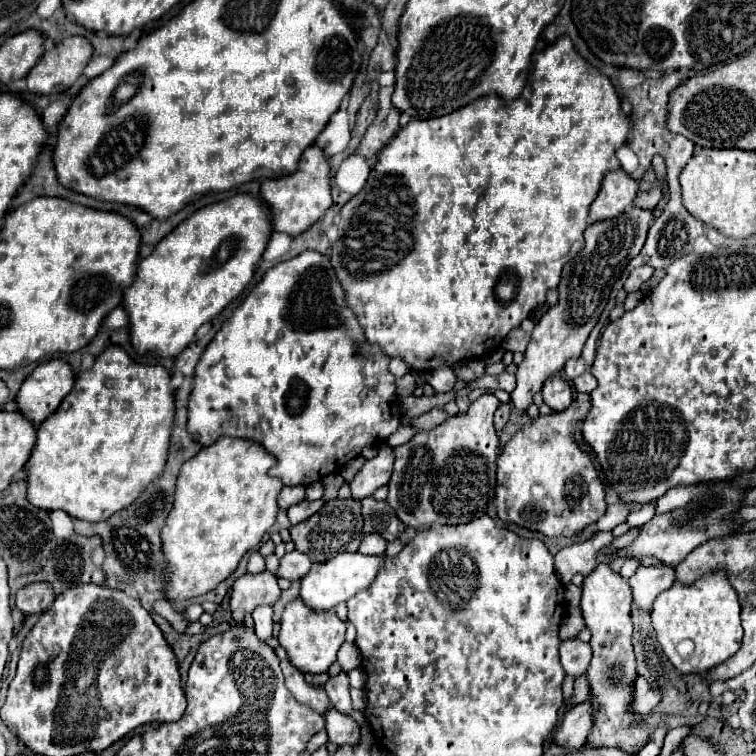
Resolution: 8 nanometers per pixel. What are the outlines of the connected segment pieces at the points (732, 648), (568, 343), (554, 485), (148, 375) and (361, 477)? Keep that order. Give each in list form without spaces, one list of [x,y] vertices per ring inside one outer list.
[[[721,568],[701,576],[693,584],[675,582],[669,590],[661,592],[653,602],[651,620],[657,640],[671,664],[683,674],[703,674],[741,648],[743,628],[739,610],[739,596],[727,578],[727,572]]]
[[[629,206],[621,216],[593,222],[585,230],[585,248],[563,268],[561,284],[557,288],[559,302],[549,308],[533,328],[531,342],[525,350],[525,360],[517,368],[517,386],[511,392],[511,402],[517,410],[525,412],[533,402],[533,394],[541,390],[545,378],[561,372],[567,360],[581,356],[583,344],[597,324],[613,284],[619,280],[623,268],[641,252],[653,218],[653,210]]]
[[[577,394],[573,404],[563,412],[552,412],[546,416],[539,416],[529,424],[523,424],[515,436],[505,444],[497,460],[497,488],[495,488],[495,506],[497,516],[503,524],[517,524],[529,530],[537,530],[545,536],[577,536],[585,526],[597,522],[605,510],[605,488],[597,476],[597,470],[591,458],[581,452],[577,446],[571,428],[577,428],[581,418],[590,410],[591,398],[589,394]]]
[[[109,346],[103,354],[99,354],[95,358],[95,364],[89,370],[79,374],[79,378],[75,380],[73,392],[69,392],[69,396],[65,396],[65,400],[61,402],[57,412],[53,412],[53,416],[49,416],[45,422],[41,422],[37,426],[37,442],[35,442],[33,452],[25,464],[29,502],[41,510],[47,510],[47,512],[63,510],[69,516],[79,518],[79,520],[87,520],[87,522],[101,522],[101,520],[109,518],[111,514],[127,508],[153,480],[157,480],[161,476],[165,462],[167,462],[169,436],[171,436],[171,426],[173,426],[173,390],[169,388],[169,380],[171,380],[171,376],[163,366],[141,366],[141,364],[133,362],[127,356],[127,352],[119,346]]]
[[[381,446],[379,454],[371,460],[365,462],[365,466],[357,472],[357,476],[353,478],[351,486],[351,494],[355,500],[363,500],[367,496],[371,496],[377,488],[385,486],[391,478],[393,472],[393,450],[389,446]]]

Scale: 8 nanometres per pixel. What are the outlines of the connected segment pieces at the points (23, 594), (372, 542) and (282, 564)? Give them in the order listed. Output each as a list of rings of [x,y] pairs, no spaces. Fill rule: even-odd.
[[[45,582],[27,584],[25,588],[19,588],[15,594],[15,606],[23,614],[41,614],[45,612],[55,600],[53,588]]]
[[[363,536],[359,552],[365,556],[381,556],[385,554],[385,548],[387,548],[387,542],[381,536]]]
[[[287,552],[281,560],[279,560],[279,568],[275,572],[277,578],[285,578],[285,580],[301,580],[301,576],[305,576],[305,572],[309,572],[311,568],[311,560],[303,554],[303,552]]]

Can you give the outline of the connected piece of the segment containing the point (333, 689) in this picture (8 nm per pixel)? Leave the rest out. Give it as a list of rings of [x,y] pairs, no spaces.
[[[337,674],[333,678],[329,678],[325,682],[325,692],[331,700],[331,706],[337,708],[339,712],[345,712],[347,716],[353,716],[353,720],[357,720],[359,726],[363,726],[367,720],[363,716],[363,712],[355,710],[349,698],[349,676],[347,674]]]

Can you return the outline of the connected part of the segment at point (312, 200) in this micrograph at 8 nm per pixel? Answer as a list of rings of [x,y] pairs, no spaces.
[[[309,146],[301,154],[299,166],[293,174],[277,178],[277,180],[263,180],[261,182],[261,202],[271,212],[273,232],[283,232],[289,236],[299,236],[301,232],[305,232],[333,204],[331,188],[329,188],[329,162],[327,162],[325,152],[317,146]]]

